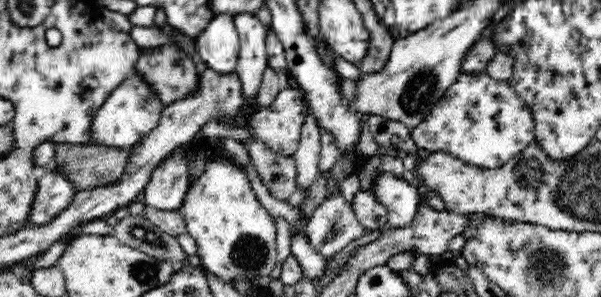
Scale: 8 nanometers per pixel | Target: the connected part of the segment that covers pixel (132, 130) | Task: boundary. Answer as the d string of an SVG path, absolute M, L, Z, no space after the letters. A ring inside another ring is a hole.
M131 75L109 94L91 118L90 139L97 147L130 148L157 125L164 107L141 78Z

